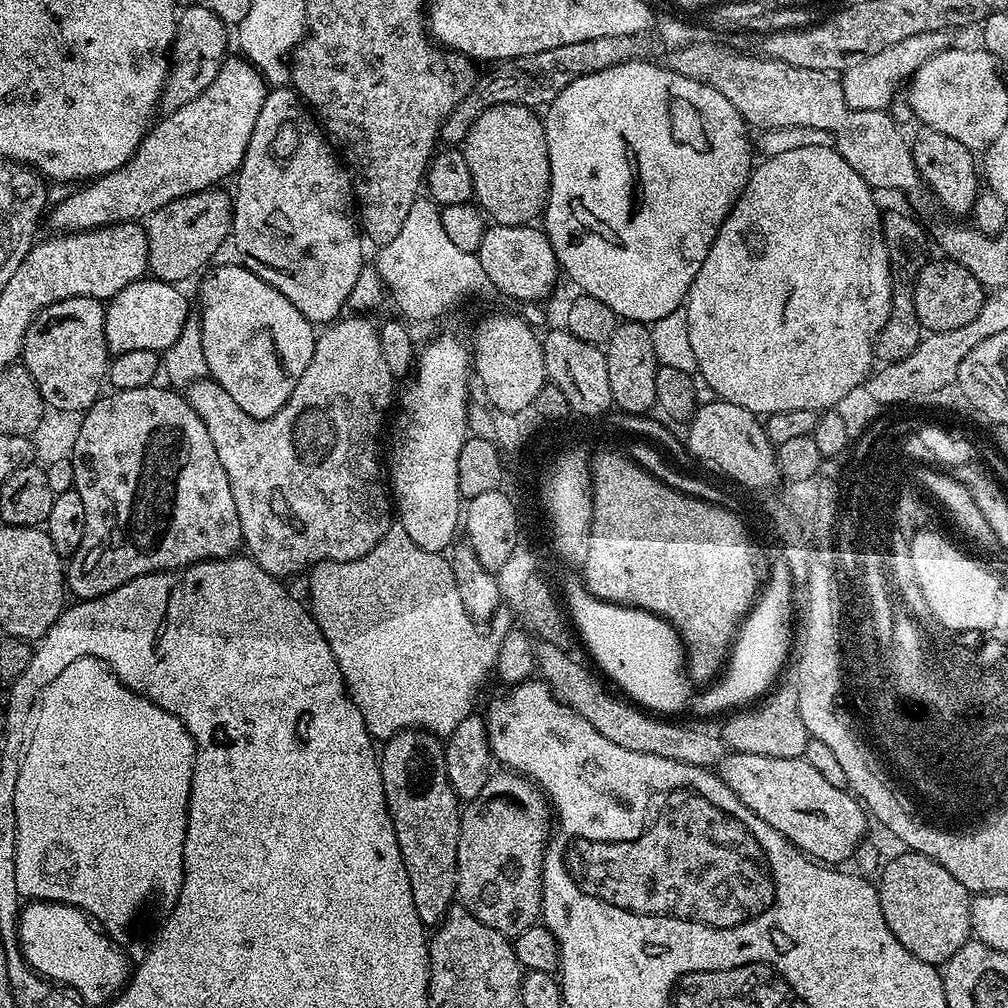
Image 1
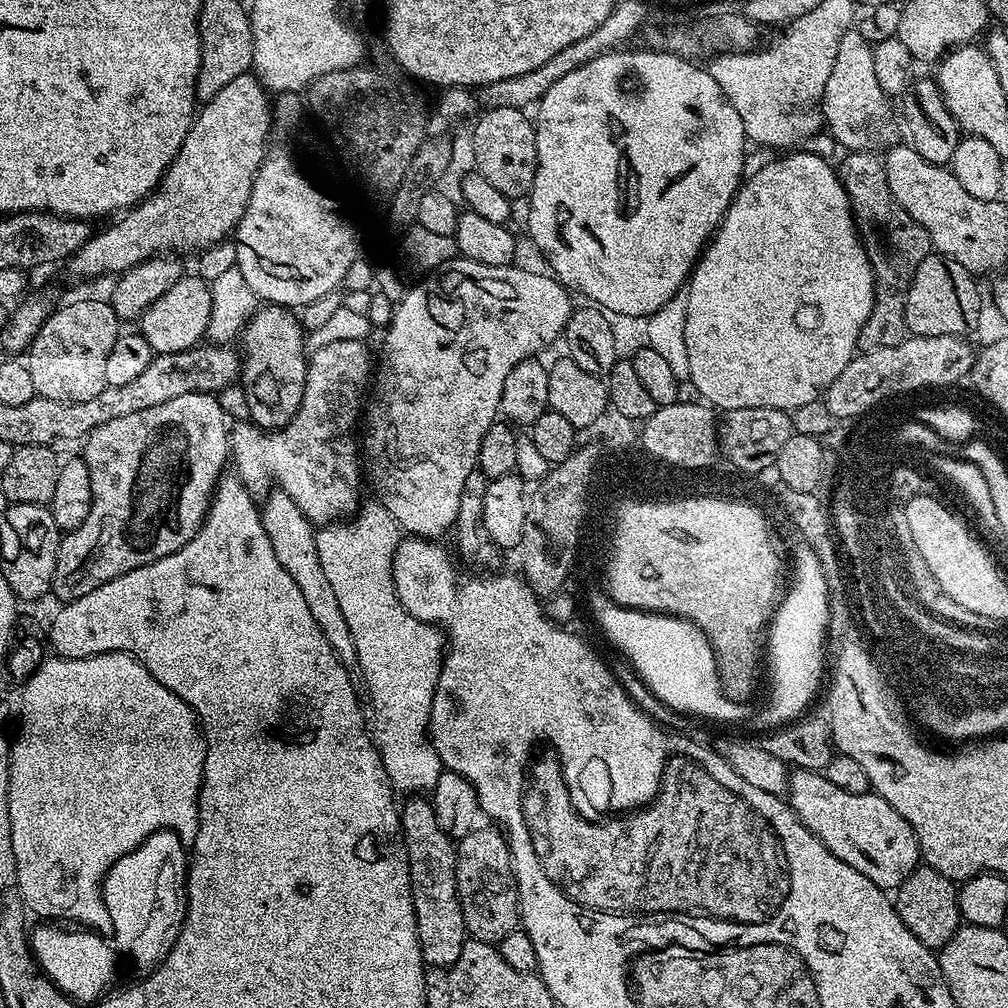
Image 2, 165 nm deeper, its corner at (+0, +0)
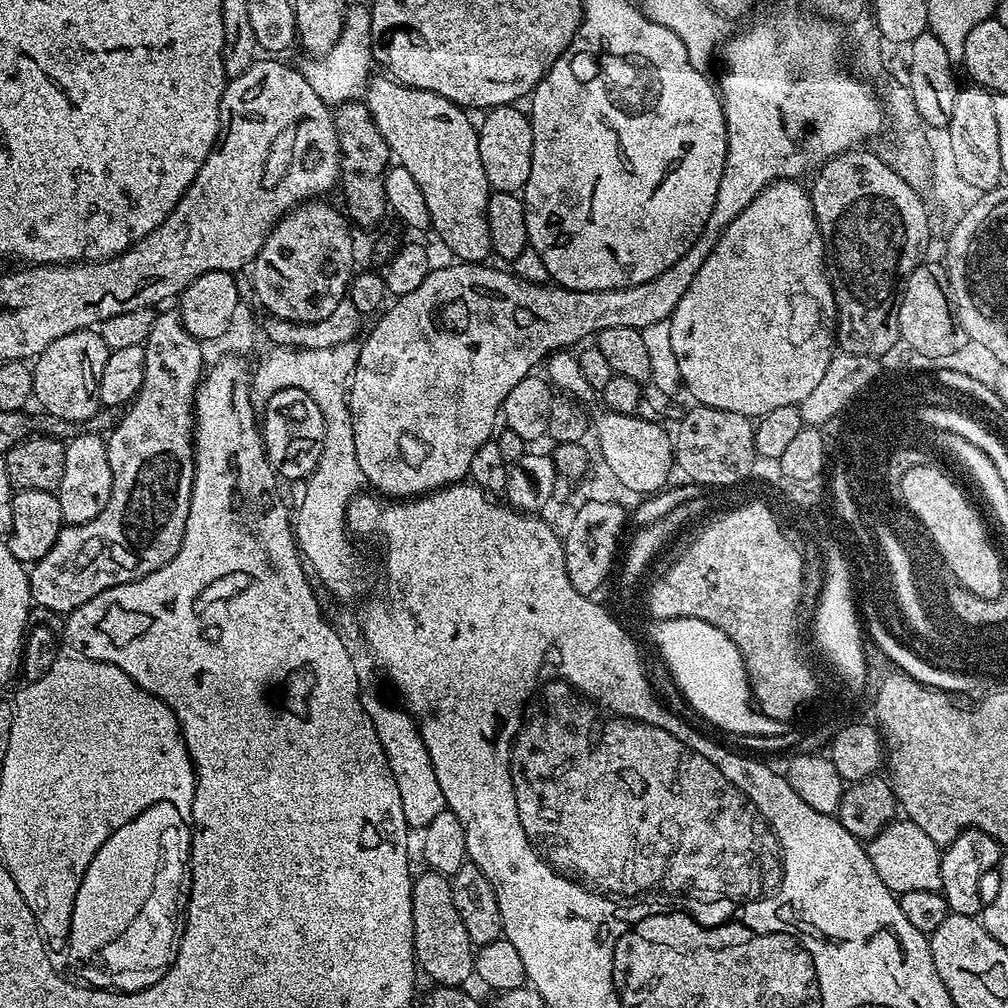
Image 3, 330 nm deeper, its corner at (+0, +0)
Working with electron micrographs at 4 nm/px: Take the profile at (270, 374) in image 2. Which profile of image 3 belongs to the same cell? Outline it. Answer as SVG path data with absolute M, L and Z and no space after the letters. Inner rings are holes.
M297 388L278 390L262 413L262 435L268 460L281 481L303 482L315 473L324 445L324 419L310 394Z

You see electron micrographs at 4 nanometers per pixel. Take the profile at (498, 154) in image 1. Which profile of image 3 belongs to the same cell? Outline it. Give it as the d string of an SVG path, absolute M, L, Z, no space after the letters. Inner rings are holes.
M503 104L500 108L491 109L484 121L478 124L478 154L482 154L482 170L486 170L488 186L492 192L523 193L526 182L530 178L530 162L534 150L532 122L527 111L519 112L519 107Z

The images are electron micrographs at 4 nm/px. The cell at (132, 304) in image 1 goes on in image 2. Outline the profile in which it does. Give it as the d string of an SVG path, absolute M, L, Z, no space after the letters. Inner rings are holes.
M181 276L158 302L154 302L140 315L138 331L150 342L153 353L181 352L197 347L205 339L207 324L211 320L211 290L209 281L200 276Z

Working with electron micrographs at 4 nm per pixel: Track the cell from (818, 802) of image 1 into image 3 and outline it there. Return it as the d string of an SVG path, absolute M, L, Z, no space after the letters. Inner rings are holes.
M897 818L886 825L873 840L867 841L868 857L882 882L894 893L910 890L940 892L942 866L940 865L941 845L934 842L919 826L907 818Z

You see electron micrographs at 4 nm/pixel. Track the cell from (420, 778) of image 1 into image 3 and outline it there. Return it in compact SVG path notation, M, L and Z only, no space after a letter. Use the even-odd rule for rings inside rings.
M424 870L424 873L417 875L412 882L412 913L414 914L414 950L416 951L416 962L421 973L424 972L433 981L433 985L442 988L459 988L467 985L467 980L470 981L474 976L474 945L470 942L470 934L466 934L466 925L462 922L462 918L458 914L458 909L454 906L454 894L452 893L452 882L451 879L437 872L431 870Z

